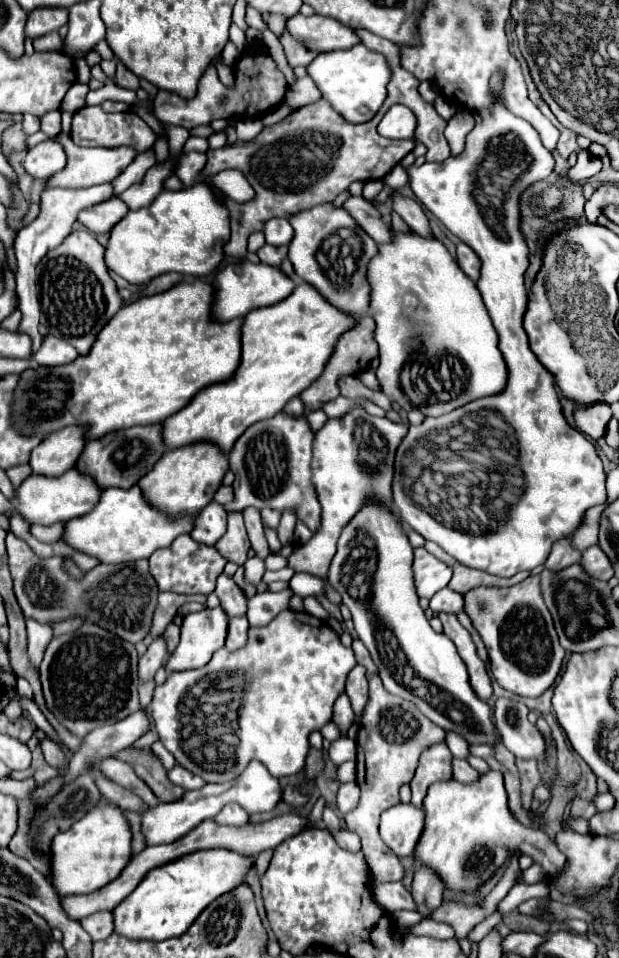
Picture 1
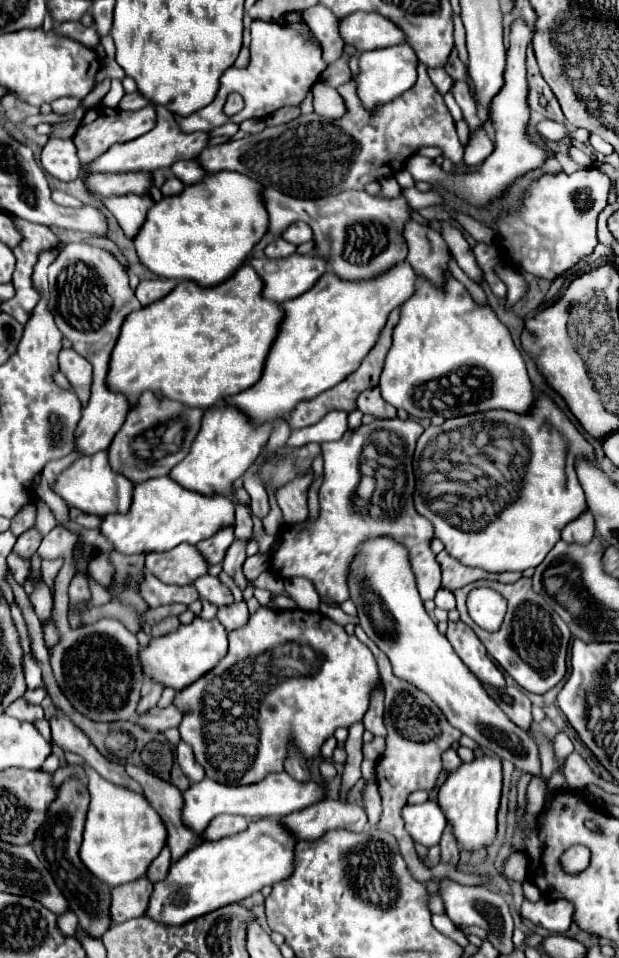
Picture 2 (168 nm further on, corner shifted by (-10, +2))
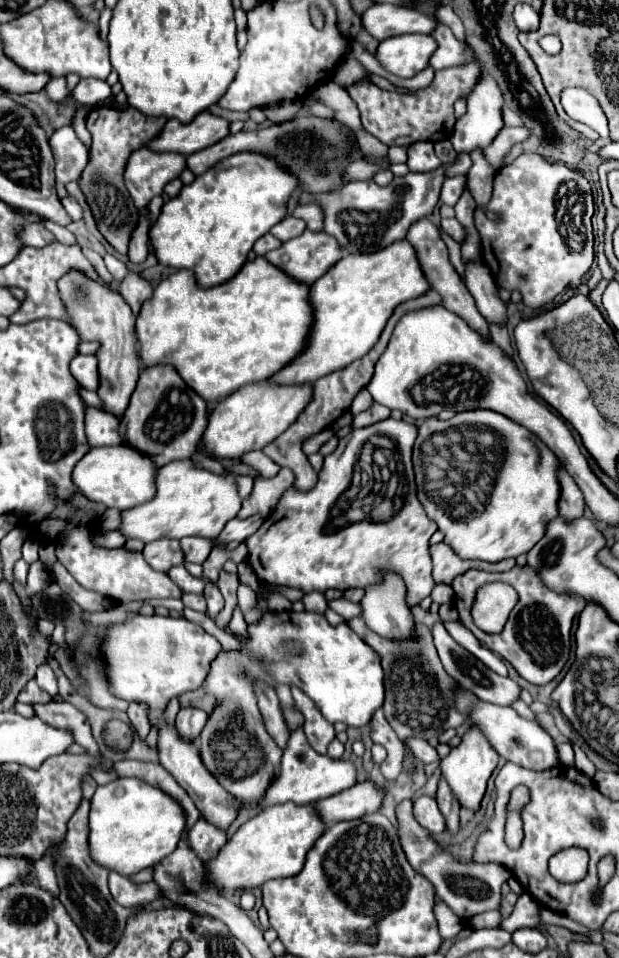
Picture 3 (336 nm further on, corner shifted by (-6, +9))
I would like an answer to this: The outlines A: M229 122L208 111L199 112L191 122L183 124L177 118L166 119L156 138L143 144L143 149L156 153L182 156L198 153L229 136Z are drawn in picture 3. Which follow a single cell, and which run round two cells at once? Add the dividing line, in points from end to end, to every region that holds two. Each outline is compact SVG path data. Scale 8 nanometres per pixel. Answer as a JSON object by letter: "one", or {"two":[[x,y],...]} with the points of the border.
{"A":"one"}

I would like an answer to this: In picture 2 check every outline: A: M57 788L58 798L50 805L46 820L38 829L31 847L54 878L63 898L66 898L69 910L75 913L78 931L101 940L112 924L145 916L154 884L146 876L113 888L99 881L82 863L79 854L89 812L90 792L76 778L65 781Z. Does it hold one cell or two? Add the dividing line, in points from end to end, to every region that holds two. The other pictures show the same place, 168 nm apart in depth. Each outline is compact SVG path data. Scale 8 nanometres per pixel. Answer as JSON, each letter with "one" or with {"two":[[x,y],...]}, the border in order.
{"A":{"two":[[111,888],[109,912],[113,923]]}}

